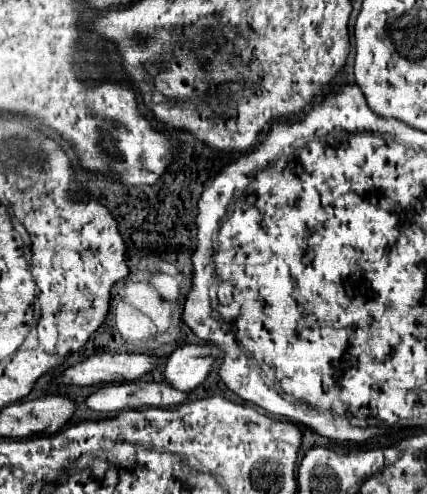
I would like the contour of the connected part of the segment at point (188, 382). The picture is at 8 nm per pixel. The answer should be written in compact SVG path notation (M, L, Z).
M185 344L177 348L169 358L163 376L179 390L197 388L211 374L213 364L219 358L219 348L211 344Z

